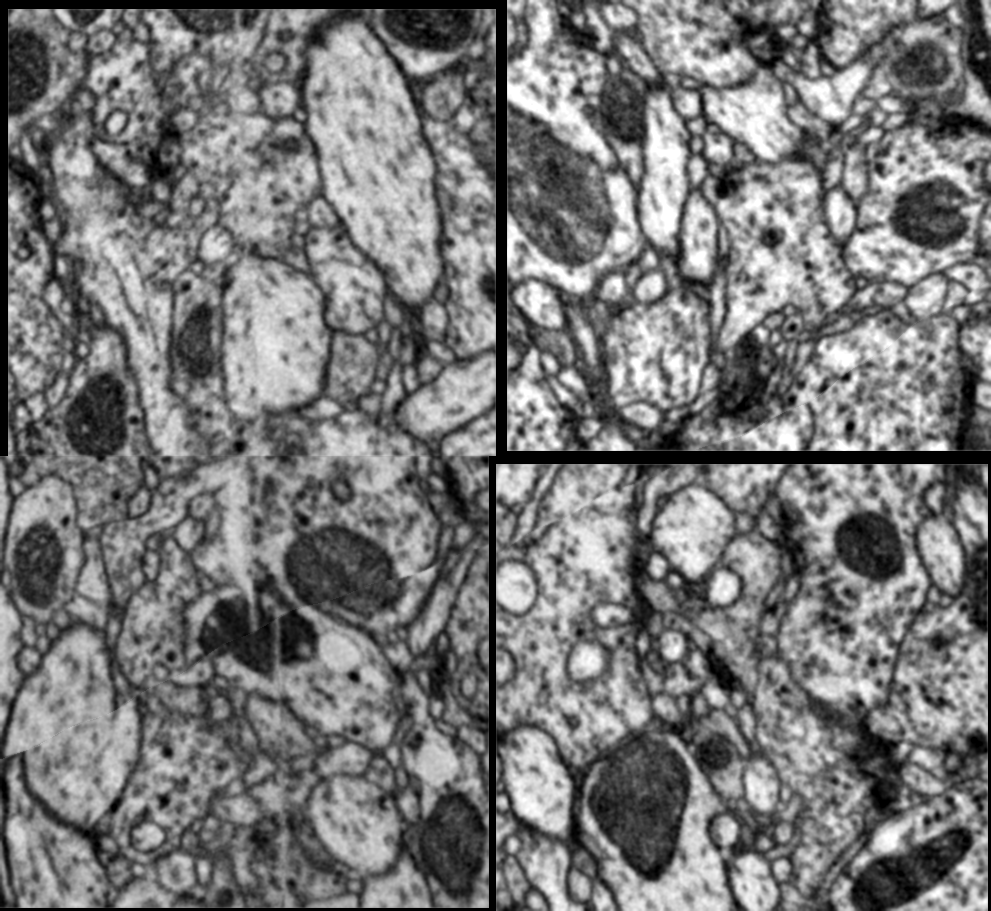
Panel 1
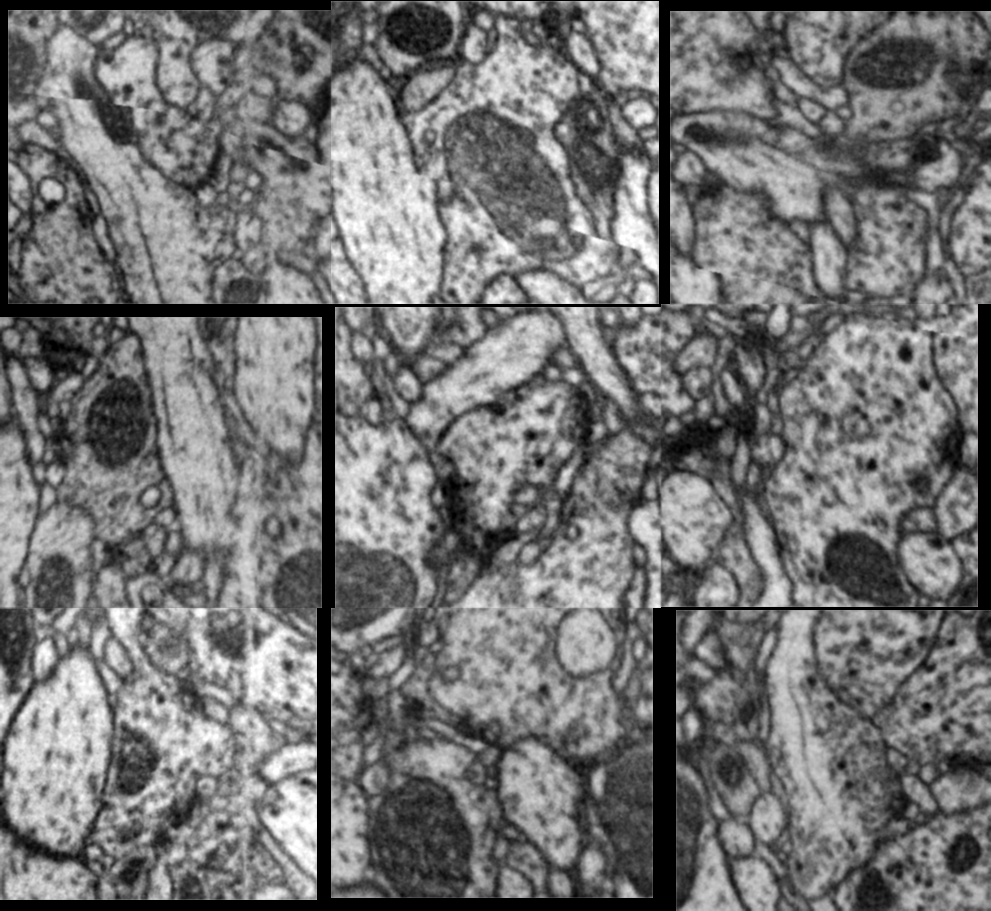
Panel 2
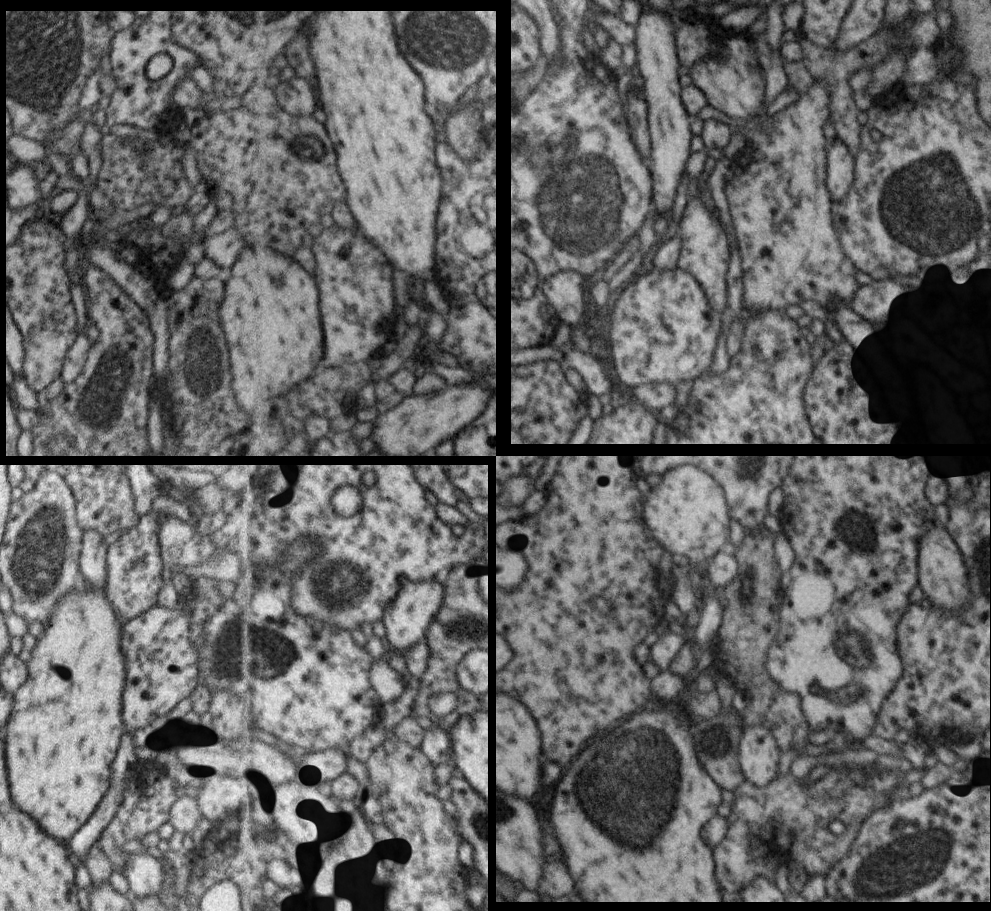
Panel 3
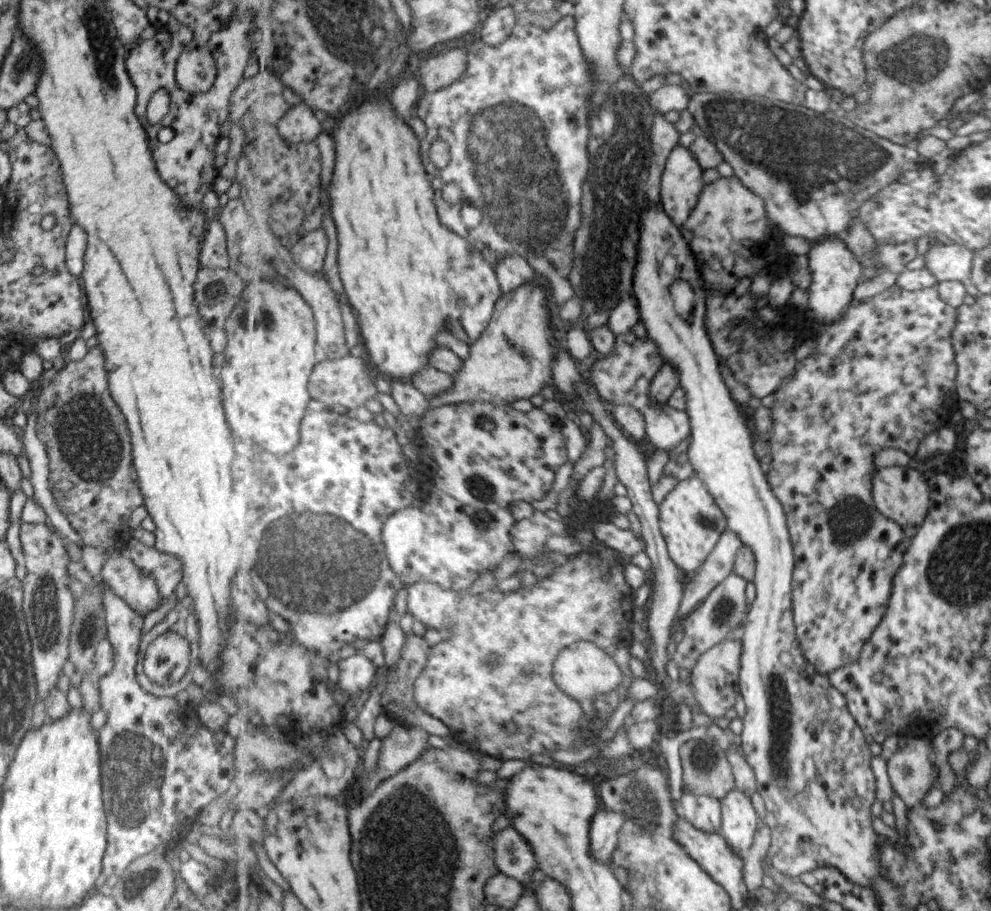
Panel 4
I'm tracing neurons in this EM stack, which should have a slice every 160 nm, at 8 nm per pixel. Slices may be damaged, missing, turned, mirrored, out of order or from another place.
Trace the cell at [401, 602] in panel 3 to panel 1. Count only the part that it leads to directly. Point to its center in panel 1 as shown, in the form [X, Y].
[434, 619]

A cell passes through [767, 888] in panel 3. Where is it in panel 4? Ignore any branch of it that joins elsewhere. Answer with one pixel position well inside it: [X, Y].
[711, 850]

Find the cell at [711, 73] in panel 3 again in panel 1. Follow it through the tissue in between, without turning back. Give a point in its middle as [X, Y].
[754, 114]

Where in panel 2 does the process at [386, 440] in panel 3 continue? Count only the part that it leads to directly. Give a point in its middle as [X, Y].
[516, 352]

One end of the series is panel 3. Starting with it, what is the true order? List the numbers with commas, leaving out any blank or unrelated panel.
3, 1, 2, 4

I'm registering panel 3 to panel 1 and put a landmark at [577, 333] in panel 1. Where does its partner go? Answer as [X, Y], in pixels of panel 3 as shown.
[583, 316]

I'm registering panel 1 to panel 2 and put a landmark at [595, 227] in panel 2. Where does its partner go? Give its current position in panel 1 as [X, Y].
[623, 224]

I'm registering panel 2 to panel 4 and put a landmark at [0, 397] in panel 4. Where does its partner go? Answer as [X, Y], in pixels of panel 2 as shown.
[32, 397]

